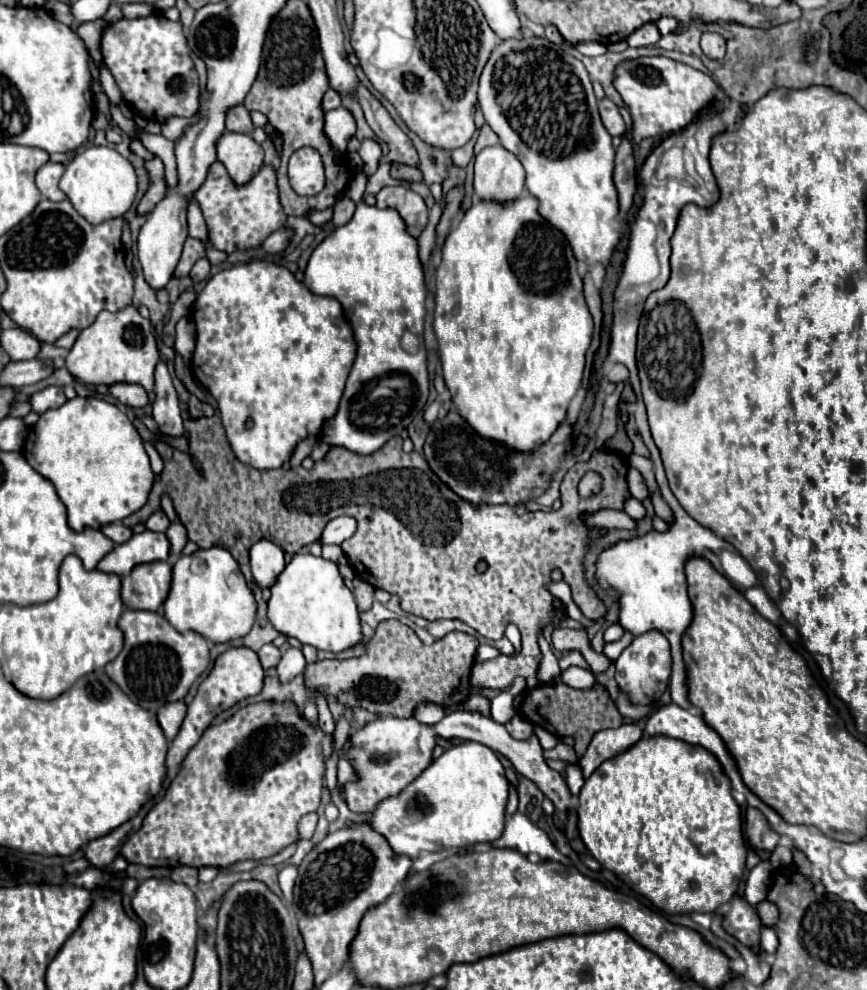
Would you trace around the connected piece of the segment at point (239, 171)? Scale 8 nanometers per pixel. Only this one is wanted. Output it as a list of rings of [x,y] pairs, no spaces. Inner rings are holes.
[[[223,131],[215,143],[215,153],[237,185],[247,183],[263,165],[263,147],[245,133]]]

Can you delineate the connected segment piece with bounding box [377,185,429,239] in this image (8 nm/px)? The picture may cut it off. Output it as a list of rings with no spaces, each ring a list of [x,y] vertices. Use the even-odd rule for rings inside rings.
[[[397,185],[397,187],[383,187],[379,193],[377,193],[377,207],[379,209],[395,209],[399,211],[399,215],[403,217],[405,225],[407,225],[407,233],[415,239],[419,239],[421,231],[427,227],[427,221],[429,221],[429,209],[425,207],[423,199],[403,187],[403,185]]]

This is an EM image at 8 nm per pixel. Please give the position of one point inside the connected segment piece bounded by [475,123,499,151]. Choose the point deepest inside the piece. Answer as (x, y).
(487, 137)

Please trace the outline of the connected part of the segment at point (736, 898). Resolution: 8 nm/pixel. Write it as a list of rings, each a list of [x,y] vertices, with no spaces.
[[[737,893],[731,899],[729,911],[723,913],[723,929],[733,935],[739,943],[747,945],[753,953],[759,953],[761,919],[757,911]]]

